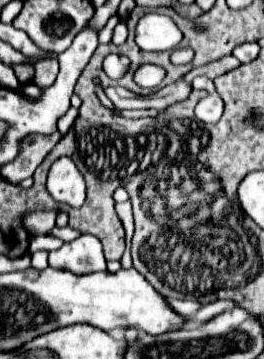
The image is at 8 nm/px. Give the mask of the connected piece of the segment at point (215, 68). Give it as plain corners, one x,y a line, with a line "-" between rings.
229,55
229,57
223,57
223,59
215,61
215,63
209,63
209,65
197,67
186,75
193,75
193,79
201,75
215,79
215,77
219,77
219,75
223,75
223,73
227,73
227,71
231,71
231,69
239,67
239,65
241,65
241,63
239,63
239,61
237,61
233,55

